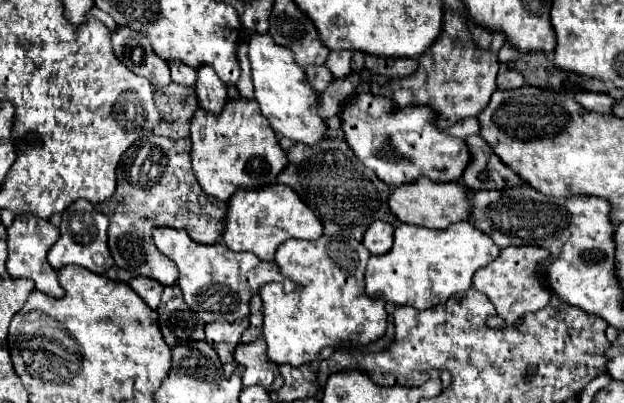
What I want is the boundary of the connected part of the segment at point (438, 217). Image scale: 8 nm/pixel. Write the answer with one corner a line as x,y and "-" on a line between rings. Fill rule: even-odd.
421,176
415,184
403,184
393,188
389,206
399,222
435,230
445,230
453,222
469,220
469,216
465,216
465,212
469,212
469,204
465,204
465,184
461,182
431,182

